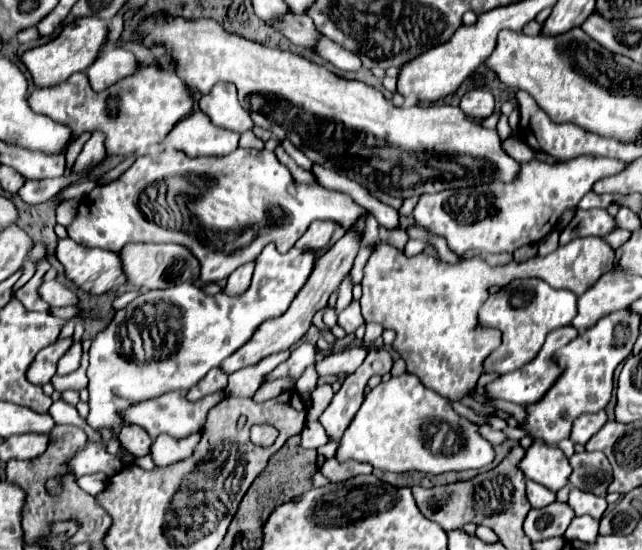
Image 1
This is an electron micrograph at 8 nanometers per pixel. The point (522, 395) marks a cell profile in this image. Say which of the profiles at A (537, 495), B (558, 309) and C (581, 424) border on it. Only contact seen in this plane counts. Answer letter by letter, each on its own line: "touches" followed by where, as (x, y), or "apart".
A: apart
B: touches (538, 351)
C: apart

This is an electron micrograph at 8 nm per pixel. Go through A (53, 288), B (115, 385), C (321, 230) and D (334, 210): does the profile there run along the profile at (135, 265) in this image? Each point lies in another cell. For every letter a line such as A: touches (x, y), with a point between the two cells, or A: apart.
A: apart
B: touches (172, 285)
C: apart
D: touches (168, 242)

